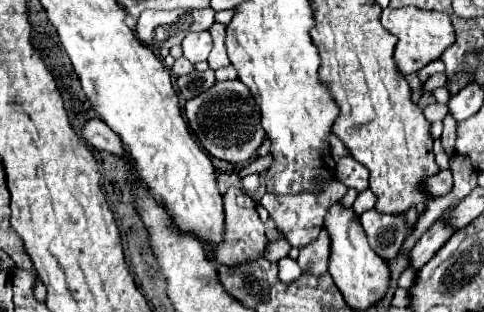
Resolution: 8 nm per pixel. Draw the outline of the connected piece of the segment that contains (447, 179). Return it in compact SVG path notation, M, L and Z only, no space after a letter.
M441 170L439 174L435 174L433 178L429 178L427 182L427 194L431 196L445 196L447 192L451 192L453 188L453 176L451 176L451 170Z

